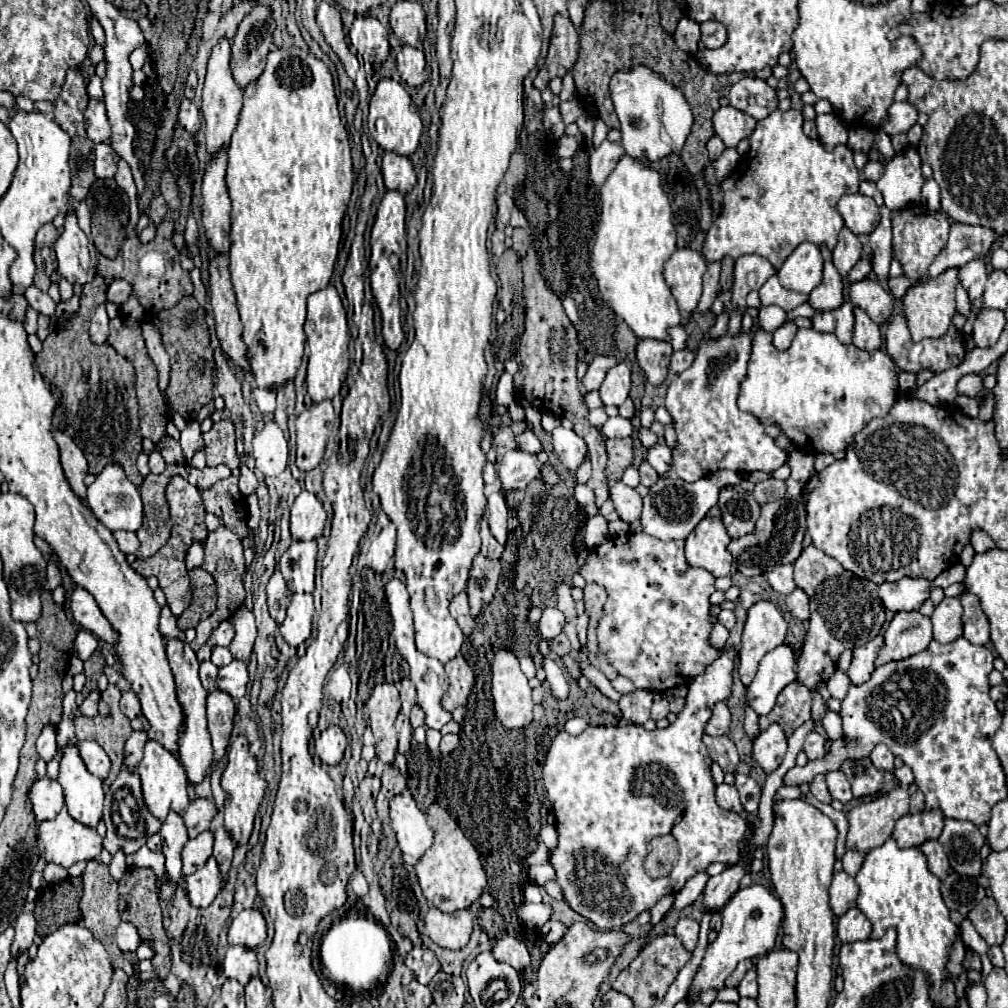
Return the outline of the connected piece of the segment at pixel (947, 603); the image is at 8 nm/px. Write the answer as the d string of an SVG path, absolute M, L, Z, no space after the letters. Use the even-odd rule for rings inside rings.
M959 597L953 599L943 599L937 607L935 613L931 615L933 621L933 639L939 643L951 643L963 635L963 623L961 623L963 607Z

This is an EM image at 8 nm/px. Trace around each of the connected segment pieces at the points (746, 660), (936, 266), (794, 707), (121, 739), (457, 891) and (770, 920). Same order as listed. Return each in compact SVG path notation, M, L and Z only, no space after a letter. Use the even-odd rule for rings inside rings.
M757 601L749 607L743 629L743 645L739 649L741 663L737 669L743 685L751 683L763 655L785 641L785 633L787 621L773 603Z
M951 223L947 245L931 263L923 279L931 279L949 267L963 267L969 261L983 257L997 239L999 239L999 233L989 227Z
M789 683L777 699L775 711L769 715L759 717L759 729L765 731L771 723L779 723L787 737L793 735L797 727L801 727L811 717L811 691L807 687L795 683Z
M109 685L103 691L103 699L109 705L107 717L79 715L73 719L73 725L75 725L77 739L93 739L107 751L107 755L111 759L111 771L105 781L109 785L119 775L119 769L123 765L123 745L129 739L129 735L133 733L133 729L129 725L129 719L119 709L121 691L115 685Z
M437 803L429 805L427 809L427 823L435 833L433 845L425 851L425 855L415 865L415 875L419 881L419 887L431 907L437 907L443 913L453 913L459 909L471 907L475 899L483 893L487 885L487 877L483 871L483 865L479 861L479 853L469 843L469 839L463 835L455 819Z
M751 885L745 889L739 889L733 895L733 899L723 907L723 927L721 927L717 939L713 943L709 943L703 963L701 963L699 971L695 973L689 995L709 989L709 987L723 989L725 977L737 967L739 961L751 959L751 957L763 957L765 953L769 953L775 945L775 937L781 927L781 919L783 919L781 901L773 893L769 893L765 887Z

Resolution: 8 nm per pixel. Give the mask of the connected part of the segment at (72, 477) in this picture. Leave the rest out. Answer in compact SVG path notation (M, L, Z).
M55 431L55 441L59 445L61 451L61 467L65 471L65 477L73 489L73 493L87 503L87 487L83 483L85 475L87 475L87 459L83 455L83 451L73 443L73 439L61 431Z

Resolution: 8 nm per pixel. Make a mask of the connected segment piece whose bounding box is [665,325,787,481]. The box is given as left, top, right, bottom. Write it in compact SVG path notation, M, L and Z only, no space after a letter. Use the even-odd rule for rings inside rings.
M753 325L751 335L739 333L737 337L723 335L719 339L705 339L697 351L695 363L671 381L665 407L673 415L679 445L673 449L673 467L665 477L697 481L703 475L721 469L737 473L769 473L787 461L787 453L765 435L765 427L759 419L737 407L739 383L747 375L747 359L751 355L751 339L755 331L757 327Z

